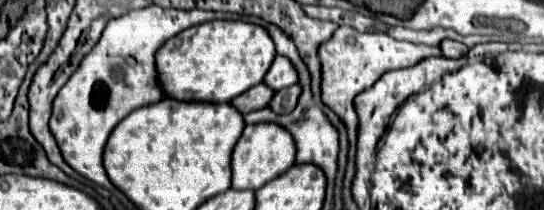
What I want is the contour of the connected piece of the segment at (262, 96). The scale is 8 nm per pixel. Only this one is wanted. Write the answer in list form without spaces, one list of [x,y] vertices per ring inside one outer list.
[[[262,82],[262,84],[258,84],[256,88],[250,88],[248,92],[236,96],[236,100],[232,100],[232,104],[246,114],[246,112],[252,112],[252,110],[266,108],[266,106],[270,104],[272,96],[274,96],[272,88],[268,88],[268,86]]]

